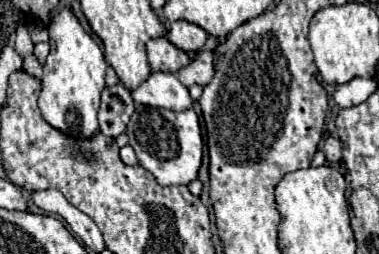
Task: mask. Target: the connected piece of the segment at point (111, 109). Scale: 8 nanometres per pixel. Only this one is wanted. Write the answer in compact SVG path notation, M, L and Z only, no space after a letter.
M122 83L114 87L104 87L98 109L100 133L108 137L118 137L120 133L126 131L126 123L130 121L132 113L134 113L134 101L130 97L130 91Z

